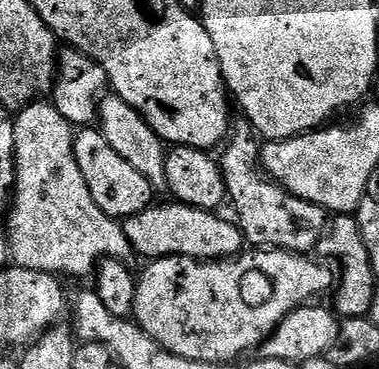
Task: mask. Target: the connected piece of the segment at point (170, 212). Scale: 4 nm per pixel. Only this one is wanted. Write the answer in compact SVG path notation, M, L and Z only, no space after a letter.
M173 203L171 207L150 207L138 215L122 222L122 227L130 246L137 252L149 254L150 258L169 254L186 255L205 261L229 259L242 252L245 245L244 234L238 224L219 218L214 212L201 208L187 207Z

